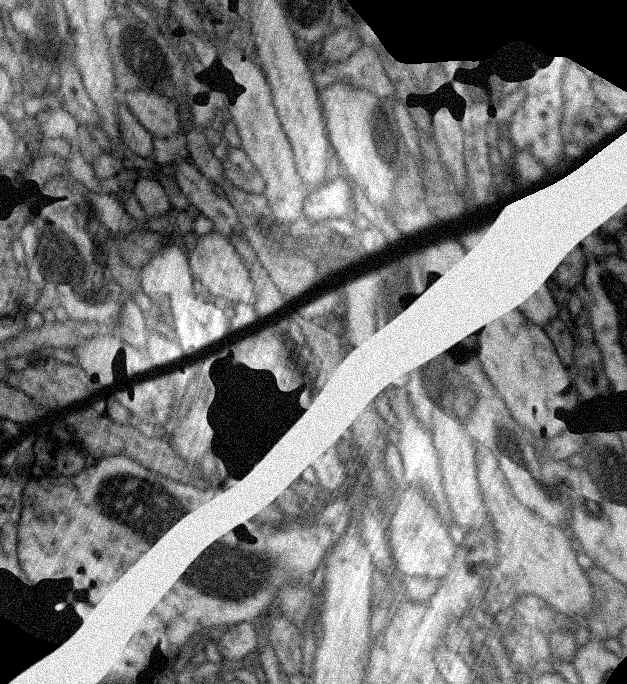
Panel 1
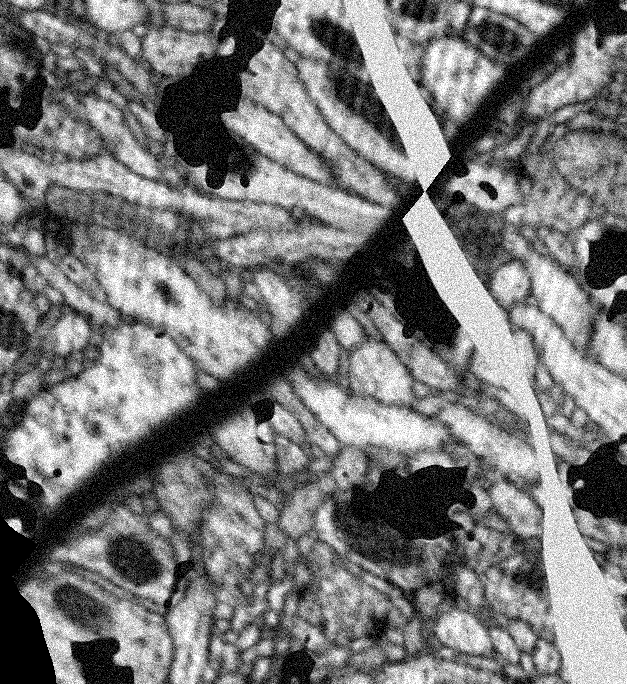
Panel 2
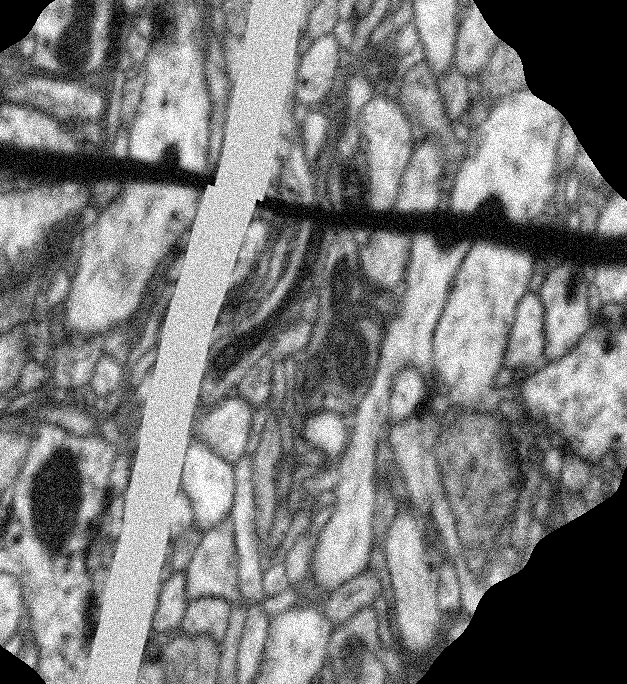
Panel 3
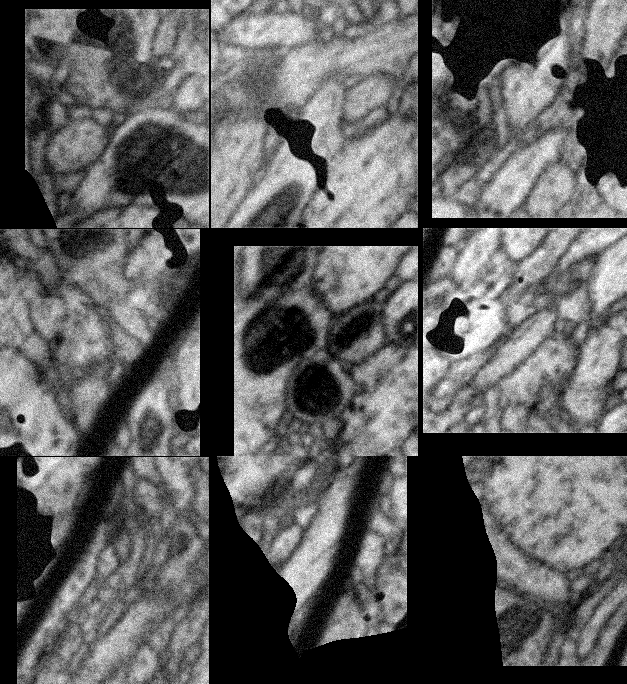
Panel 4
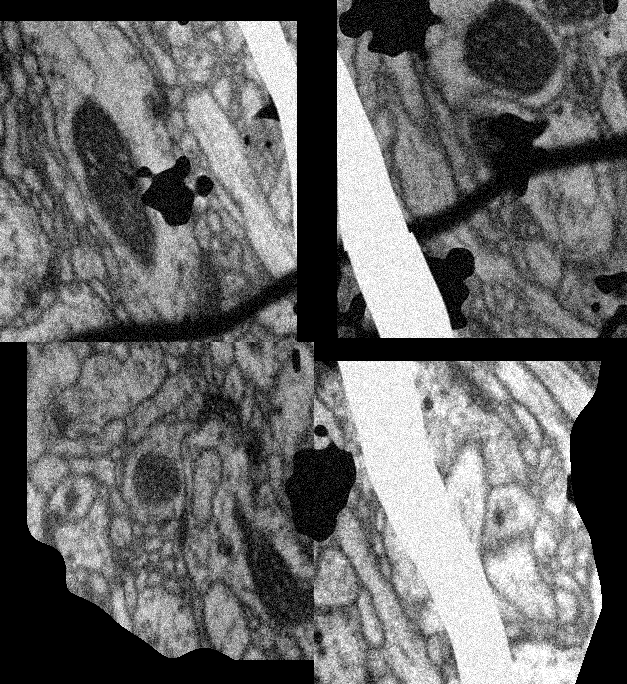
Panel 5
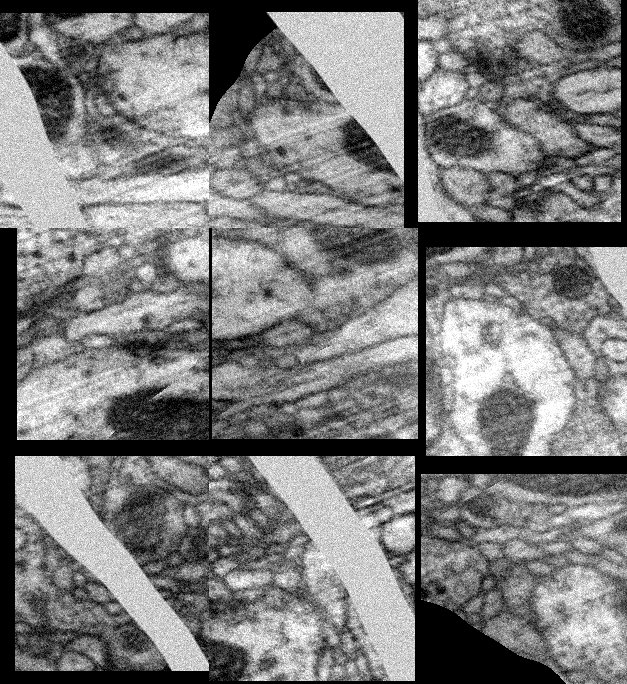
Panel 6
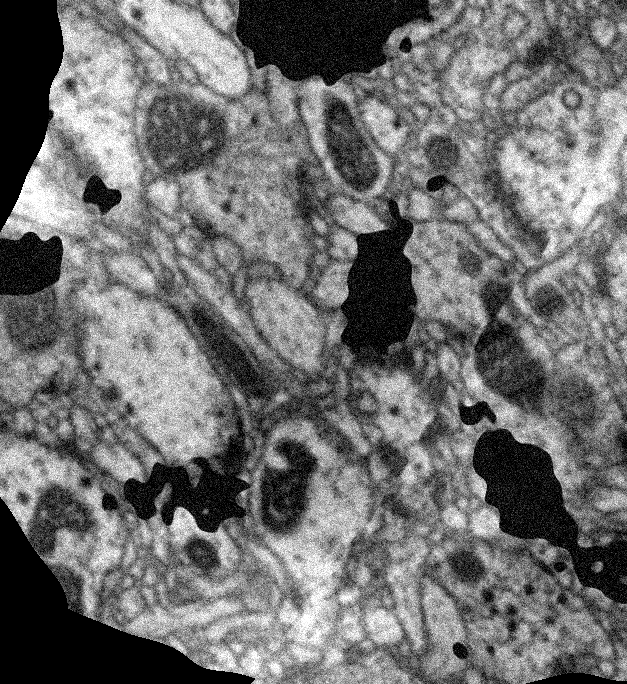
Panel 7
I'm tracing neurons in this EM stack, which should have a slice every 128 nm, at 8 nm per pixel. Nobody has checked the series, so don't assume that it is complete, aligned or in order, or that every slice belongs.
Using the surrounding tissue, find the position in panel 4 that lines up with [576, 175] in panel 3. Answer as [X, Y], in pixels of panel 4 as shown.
[286, 448]

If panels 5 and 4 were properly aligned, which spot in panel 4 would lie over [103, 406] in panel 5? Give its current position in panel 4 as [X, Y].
[7, 275]

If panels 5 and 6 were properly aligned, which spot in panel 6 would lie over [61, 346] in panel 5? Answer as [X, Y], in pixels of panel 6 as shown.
[586, 418]

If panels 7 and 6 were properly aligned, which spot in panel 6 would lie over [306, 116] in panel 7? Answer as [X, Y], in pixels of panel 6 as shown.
[523, 126]

